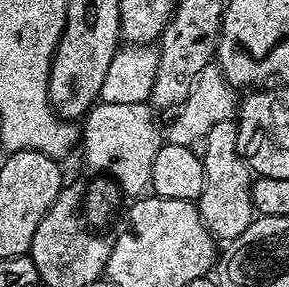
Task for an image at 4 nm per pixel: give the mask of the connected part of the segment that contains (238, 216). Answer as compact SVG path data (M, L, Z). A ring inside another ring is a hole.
M234 120L217 123L201 142L205 187L198 199L199 217L216 242L230 243L249 227L257 214L251 198L253 174L237 149L237 124Z

